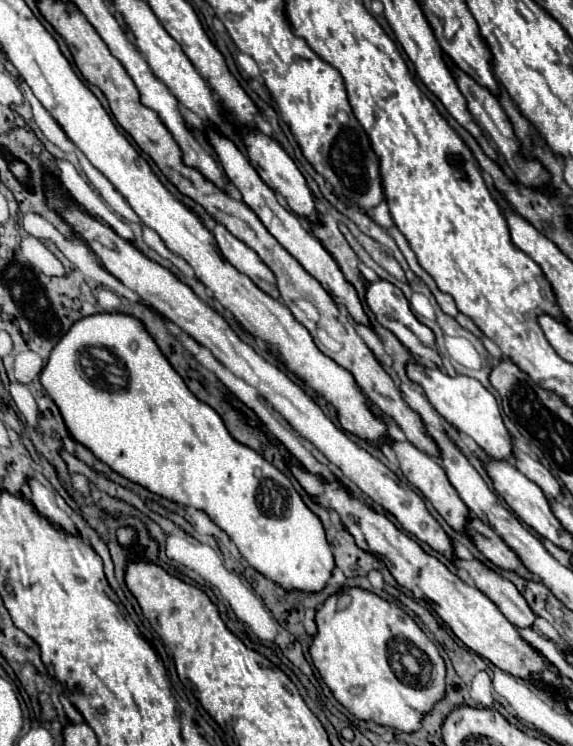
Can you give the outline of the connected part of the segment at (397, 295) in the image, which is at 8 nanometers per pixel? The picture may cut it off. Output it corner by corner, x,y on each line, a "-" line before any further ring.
379,280
379,282
373,282
373,284
369,282
369,288
367,288
367,304
375,312
379,324
383,324
385,328
389,328
413,356
421,358
423,362
429,362
429,364
435,364
435,366
443,366
441,354
437,350
437,342
435,342
433,330
417,320
417,316
409,308
409,300
405,298
405,294
397,286
393,286
387,280

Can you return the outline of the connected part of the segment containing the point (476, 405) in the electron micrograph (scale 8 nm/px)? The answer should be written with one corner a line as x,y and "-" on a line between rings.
417,362
407,364
407,374
413,382
417,382
425,390
425,396
429,398
433,408
451,426
455,426
459,432
471,436
491,458
505,460
505,462
513,460
511,434
503,424
497,400
489,390
485,390
481,386
479,380
469,378
469,376
455,376
453,378
453,376
443,374
439,368
429,368
429,366
423,366
423,364
417,364

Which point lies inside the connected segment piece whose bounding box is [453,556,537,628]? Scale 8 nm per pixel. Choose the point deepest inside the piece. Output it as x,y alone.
507,598

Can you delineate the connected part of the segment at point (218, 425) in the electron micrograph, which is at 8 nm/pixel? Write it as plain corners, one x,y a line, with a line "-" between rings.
93,314
93,316
85,316
81,320
77,320
69,330
67,334
59,340
59,344
53,348
51,356
49,356
49,362
45,364
43,372
41,372
41,384
43,388
47,390
47,394
53,398
53,402
57,404
65,424
67,424
67,430
69,434
81,442
83,446
87,446
99,460
103,460
107,466
111,466
117,474
129,478
131,482
137,482
145,488
149,488
151,492
155,494
161,494
169,500
175,500
179,504
185,504
185,506
193,506
197,510
203,510
221,530
225,530
229,534
229,538
235,542
235,546
239,548
239,552
243,554
243,558
257,570
261,572
263,576
267,576
269,580
275,580
279,586
287,588
287,590
303,590
303,592
319,592
323,590
323,586
327,584
329,576
331,576
331,570
335,566
333,562
333,554
331,554
331,548
325,540
325,530
323,530
323,524
321,520
305,506
305,502
301,500
301,496
297,494
297,490
293,488
291,480
279,472
271,462
267,462
259,452
255,452
253,448
237,442
225,428
221,416
205,402
201,402
189,388
187,384
183,382
183,378
177,374
177,370
169,364
169,360
165,358
165,354
159,350
159,346
155,344
155,340
149,336
149,332
145,330
143,322
129,316
129,314

